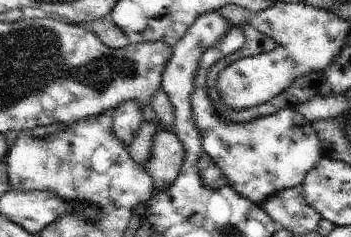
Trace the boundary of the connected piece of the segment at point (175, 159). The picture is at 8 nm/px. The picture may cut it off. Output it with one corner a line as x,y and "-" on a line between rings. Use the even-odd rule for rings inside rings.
159,128
153,136
150,160
142,168
151,176
154,191
151,198
168,190
179,175
185,152
178,137

